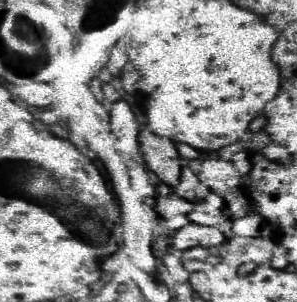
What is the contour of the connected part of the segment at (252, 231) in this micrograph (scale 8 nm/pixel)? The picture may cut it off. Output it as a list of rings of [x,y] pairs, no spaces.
[[[251,212],[243,218],[233,220],[233,234],[237,234],[237,236],[255,236],[259,232],[259,226],[261,226],[261,218],[255,212]]]

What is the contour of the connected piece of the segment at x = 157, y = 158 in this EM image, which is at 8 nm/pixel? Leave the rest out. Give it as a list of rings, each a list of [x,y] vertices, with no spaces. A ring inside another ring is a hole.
[[[147,128],[141,130],[141,152],[145,158],[145,164],[157,178],[167,186],[179,184],[179,172],[181,172],[181,156],[175,150],[175,144],[163,136],[155,136]]]

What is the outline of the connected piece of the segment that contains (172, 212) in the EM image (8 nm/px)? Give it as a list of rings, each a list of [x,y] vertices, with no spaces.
[[[169,192],[169,194],[157,194],[155,196],[155,204],[153,204],[153,210],[155,214],[161,218],[161,220],[167,220],[171,216],[177,216],[177,214],[183,214],[187,216],[191,210],[195,208],[195,204],[183,200],[181,196],[177,196],[175,192]]]

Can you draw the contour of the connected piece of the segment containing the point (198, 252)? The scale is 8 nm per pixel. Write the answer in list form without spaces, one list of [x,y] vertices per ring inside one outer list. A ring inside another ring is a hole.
[[[203,246],[187,248],[187,250],[183,250],[183,252],[181,252],[183,266],[185,266],[187,270],[191,270],[191,272],[193,272],[193,270],[197,270],[197,268],[199,268],[199,264],[201,264],[201,262],[205,262],[207,254],[209,254],[209,250],[207,250],[207,248],[203,248]]]

